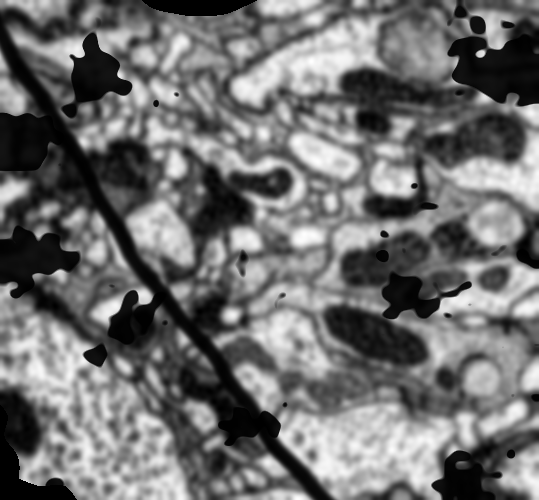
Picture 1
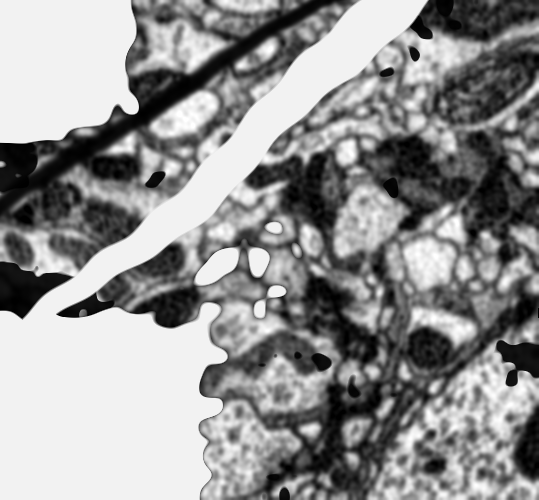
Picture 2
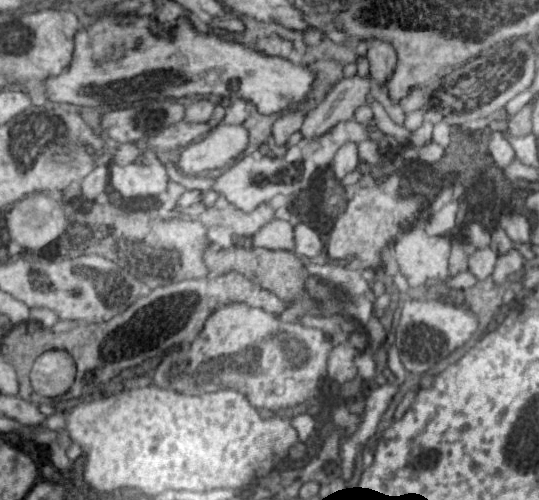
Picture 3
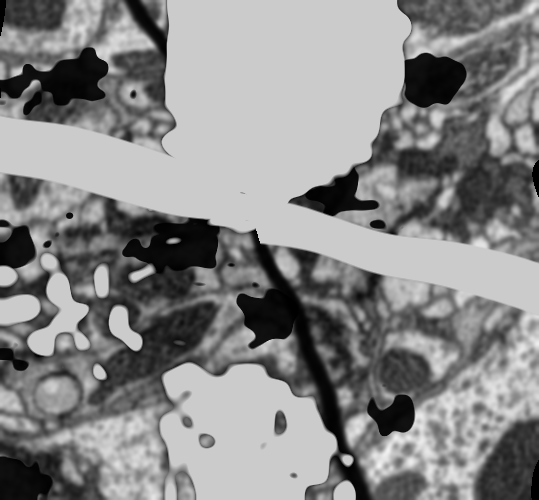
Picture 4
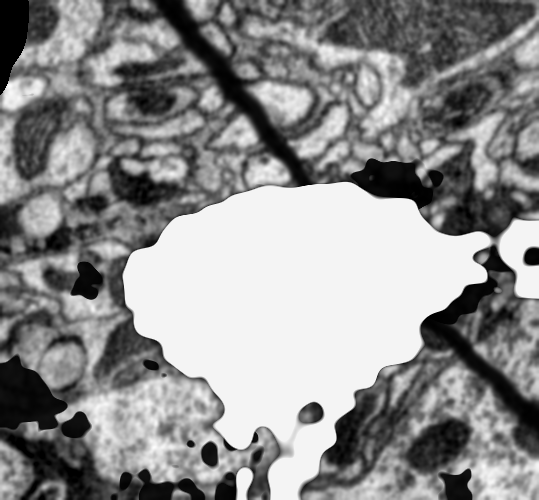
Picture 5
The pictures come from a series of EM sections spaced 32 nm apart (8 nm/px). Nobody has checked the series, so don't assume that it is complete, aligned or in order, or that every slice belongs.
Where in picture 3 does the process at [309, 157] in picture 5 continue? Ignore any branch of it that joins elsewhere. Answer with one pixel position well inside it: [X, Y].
[347, 95]

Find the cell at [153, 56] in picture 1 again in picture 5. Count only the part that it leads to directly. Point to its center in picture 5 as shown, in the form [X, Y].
[367, 87]

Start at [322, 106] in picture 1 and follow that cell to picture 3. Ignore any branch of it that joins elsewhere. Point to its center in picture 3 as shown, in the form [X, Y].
[199, 112]

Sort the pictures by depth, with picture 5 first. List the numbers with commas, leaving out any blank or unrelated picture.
5, 4, 3, 2, 1

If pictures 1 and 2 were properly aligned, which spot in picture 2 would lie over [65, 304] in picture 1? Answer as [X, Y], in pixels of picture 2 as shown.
[495, 320]

